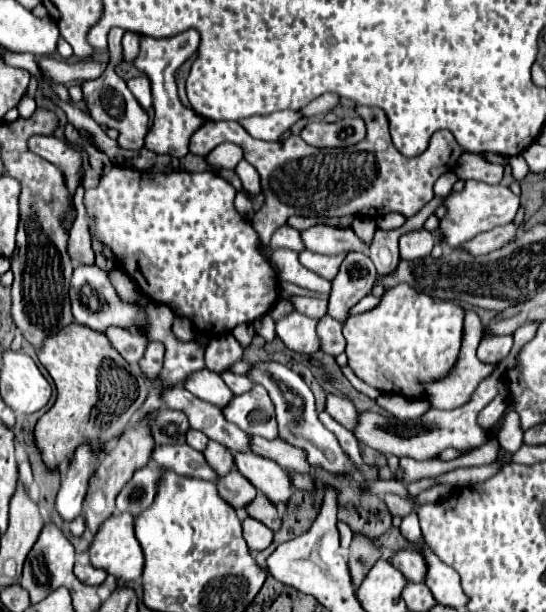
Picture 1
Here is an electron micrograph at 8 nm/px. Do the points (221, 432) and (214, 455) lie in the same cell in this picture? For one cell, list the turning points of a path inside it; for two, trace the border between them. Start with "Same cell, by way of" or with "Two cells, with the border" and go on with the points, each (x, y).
Two cells, with the border (210, 440), (216, 441), (217, 443), (221, 443), (222, 446), (225, 446), (227, 447), (227, 449), (230, 449), (232, 452), (234, 452)

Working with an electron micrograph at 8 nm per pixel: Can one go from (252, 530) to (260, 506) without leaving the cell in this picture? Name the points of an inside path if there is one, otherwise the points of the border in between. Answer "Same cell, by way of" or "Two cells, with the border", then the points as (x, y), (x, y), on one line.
Two cells, with the border (249, 517), (252, 517), (253, 519), (260, 521), (261, 523), (263, 523), (263, 525), (266, 525), (267, 527), (269, 527), (271, 531), (274, 532)

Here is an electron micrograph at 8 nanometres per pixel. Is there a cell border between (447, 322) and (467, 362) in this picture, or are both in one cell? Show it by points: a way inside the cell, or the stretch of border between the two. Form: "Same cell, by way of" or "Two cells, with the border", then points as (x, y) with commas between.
Two cells, with the border (427, 399), (423, 385), (428, 382), (437, 381), (437, 379), (447, 375), (457, 362), (463, 338), (465, 309)

